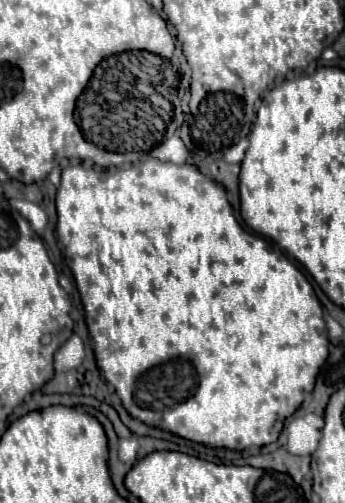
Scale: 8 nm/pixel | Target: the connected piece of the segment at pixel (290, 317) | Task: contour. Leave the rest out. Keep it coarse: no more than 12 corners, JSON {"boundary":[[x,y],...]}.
{"boundary":[[63,168],[57,236],[127,412],[275,442],[329,356],[225,186]]}

